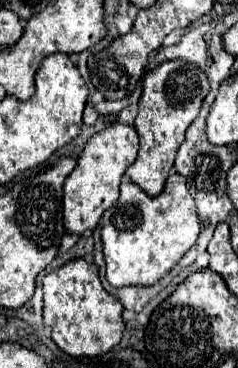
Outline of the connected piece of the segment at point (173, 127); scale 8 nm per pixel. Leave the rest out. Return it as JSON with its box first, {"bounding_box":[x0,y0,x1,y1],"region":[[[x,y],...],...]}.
{"bounding_box":[127,60,209,196],"region":[[[169,60],[145,74],[143,94],[139,100],[139,114],[135,118],[135,130],[139,134],[139,154],[127,168],[127,176],[145,190],[149,196],[159,196],[173,168],[173,160],[181,140],[185,138],[187,126],[199,116],[203,98],[209,92],[205,72],[183,60]]]}

